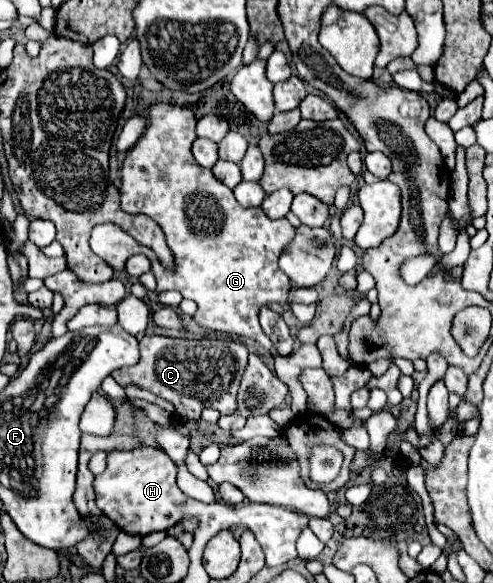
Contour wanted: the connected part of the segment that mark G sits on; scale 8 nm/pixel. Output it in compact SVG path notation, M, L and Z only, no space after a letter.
M161 102L151 108L147 130L127 152L121 170L121 208L131 214L149 214L161 226L167 246L175 256L173 268L165 268L151 248L137 246L135 238L115 224L97 224L91 232L89 246L115 272L125 272L125 262L131 256L145 254L157 278L157 292L177 290L183 298L197 302L193 320L201 328L249 336L271 350L275 356L275 374L289 388L293 412L301 414L305 412L305 390L299 382L299 374L305 368L321 366L321 354L315 344L303 344L289 358L277 356L273 342L263 334L257 320L257 312L263 304L287 302L291 282L281 272L277 260L281 250L293 240L295 228L287 218L269 220L261 208L239 206L233 190L221 184L211 170L195 162L191 154L195 138L193 112Z

